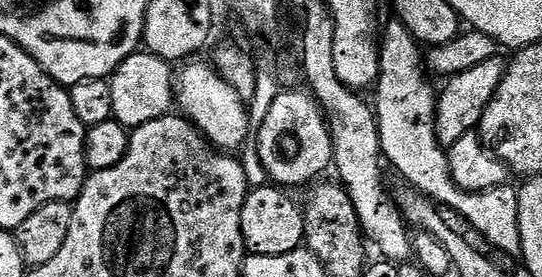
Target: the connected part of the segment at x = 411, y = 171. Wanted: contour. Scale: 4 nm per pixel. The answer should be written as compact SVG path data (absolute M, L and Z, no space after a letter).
M391 21L388 27L386 24L381 31L379 80L373 88L373 110L378 118L382 158L388 164L391 162L400 177L415 186L412 188L417 189L418 194L434 199L444 208L452 207L461 218L468 219L472 229L484 235L501 254L522 256L518 190L511 185L481 193L459 190L449 173L446 150L435 136L437 91L431 88L427 78L424 52L409 29L398 21Z

